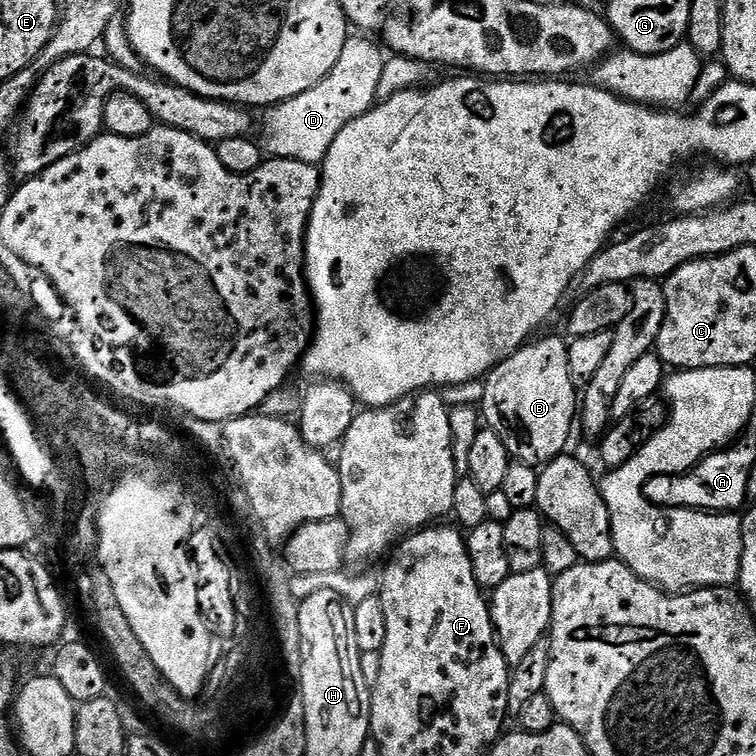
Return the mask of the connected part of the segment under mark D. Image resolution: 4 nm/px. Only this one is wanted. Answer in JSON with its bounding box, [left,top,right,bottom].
[263,34,430,165]

